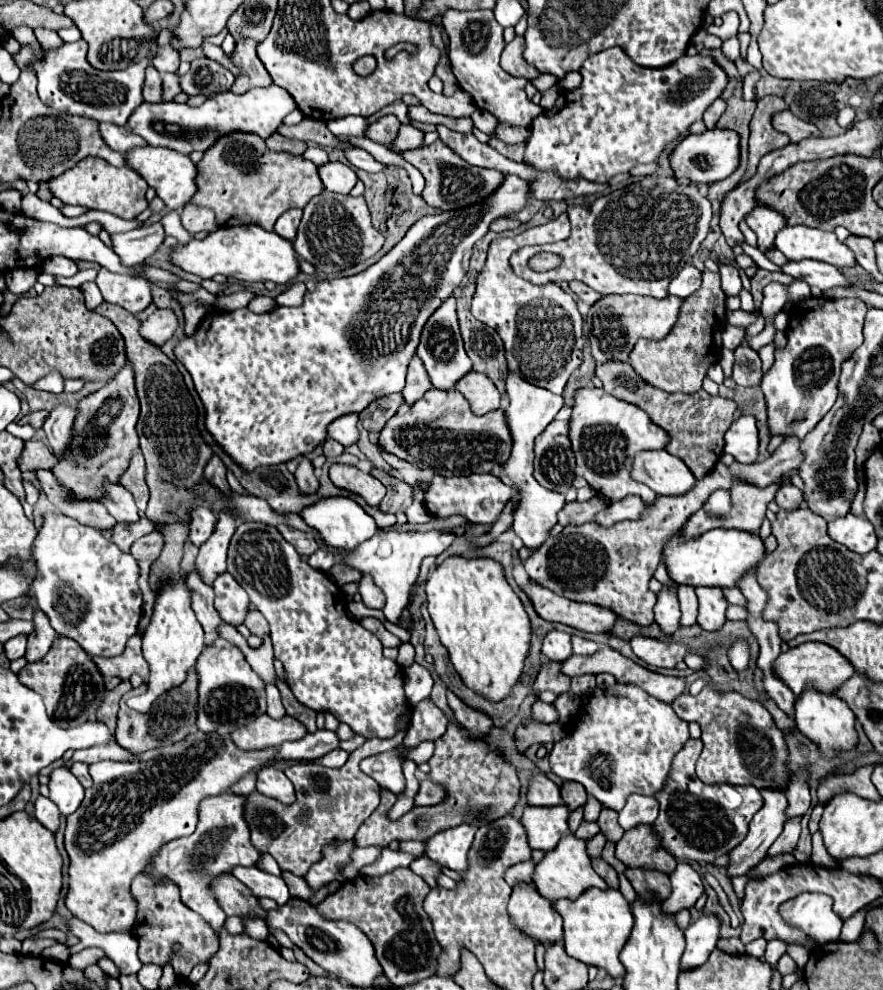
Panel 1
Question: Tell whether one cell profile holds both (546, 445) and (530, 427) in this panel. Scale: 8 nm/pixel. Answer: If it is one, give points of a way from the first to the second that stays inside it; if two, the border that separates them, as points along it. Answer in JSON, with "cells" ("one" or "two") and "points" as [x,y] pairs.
{"cells":"two","points":[[555,419],[536,439],[534,447],[534,477],[546,489],[565,495]]}

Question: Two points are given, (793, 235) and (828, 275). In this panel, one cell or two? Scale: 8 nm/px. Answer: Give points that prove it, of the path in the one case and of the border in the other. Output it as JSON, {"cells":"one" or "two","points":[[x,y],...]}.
{"cells":"two","points":[[788,259],[794,261],[801,261],[810,258],[813,260],[829,263],[830,265],[836,266],[839,269]]}

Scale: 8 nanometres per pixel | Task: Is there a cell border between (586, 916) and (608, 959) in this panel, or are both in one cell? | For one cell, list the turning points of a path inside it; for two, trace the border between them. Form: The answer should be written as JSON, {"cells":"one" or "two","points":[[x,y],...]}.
{"cells":"one","points":[[610,957]]}

